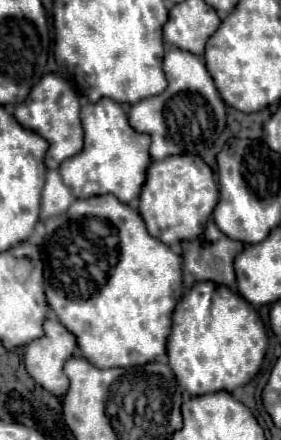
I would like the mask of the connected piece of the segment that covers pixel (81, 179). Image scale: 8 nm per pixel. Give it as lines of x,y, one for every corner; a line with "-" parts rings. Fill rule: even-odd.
101,98
95,104
83,106
81,122
85,130
85,148
79,154
63,160
59,166
65,186
71,188
75,198
115,194
125,204
137,198
143,186
143,174
151,162
149,138
131,130
125,108
111,98

